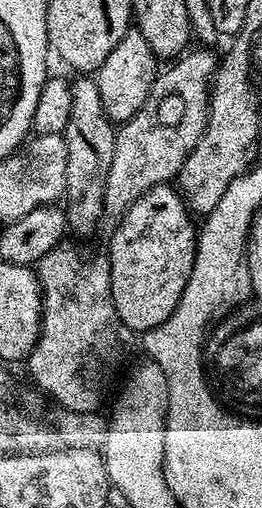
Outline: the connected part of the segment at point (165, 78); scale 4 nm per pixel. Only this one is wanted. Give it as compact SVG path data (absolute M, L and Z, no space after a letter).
M192 48L180 55L171 63L169 70L161 69L157 73L154 84L150 88L150 96L146 96L146 104L138 108L129 122L123 123L116 131L114 144L114 164L110 164L110 177L106 180L106 196L104 197L104 218L119 220L124 213L150 188L171 183L177 177L190 152L203 136L208 123L208 99L212 79L218 69L218 54L212 48Z

